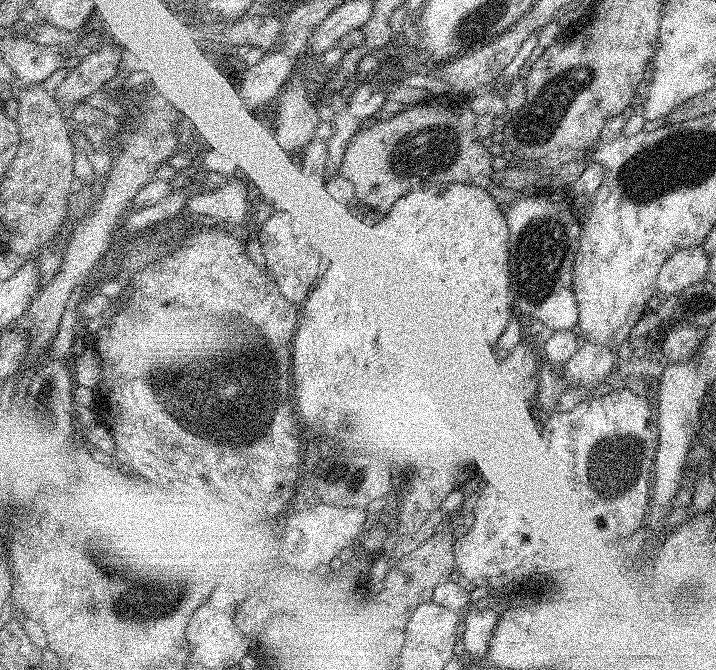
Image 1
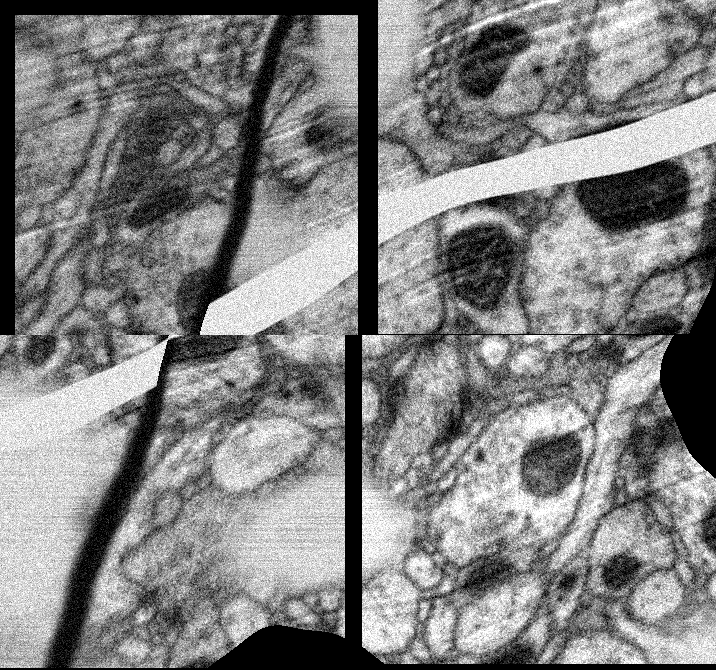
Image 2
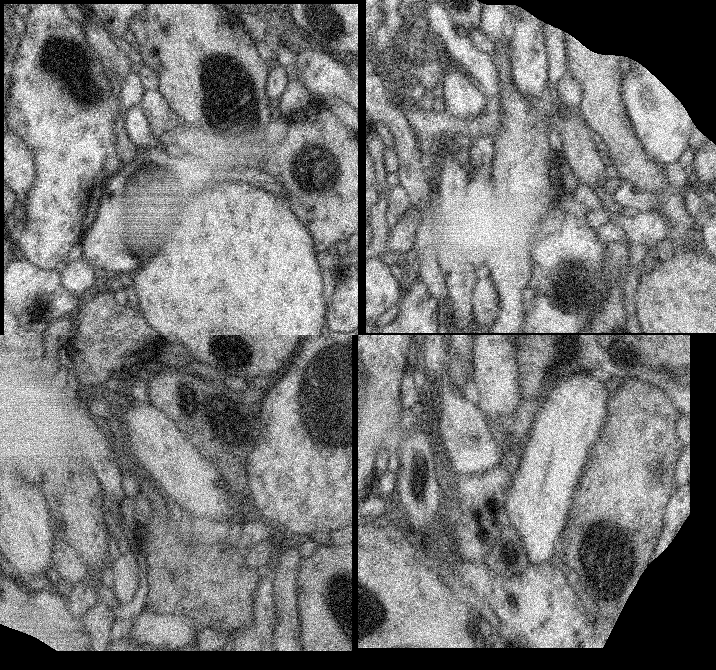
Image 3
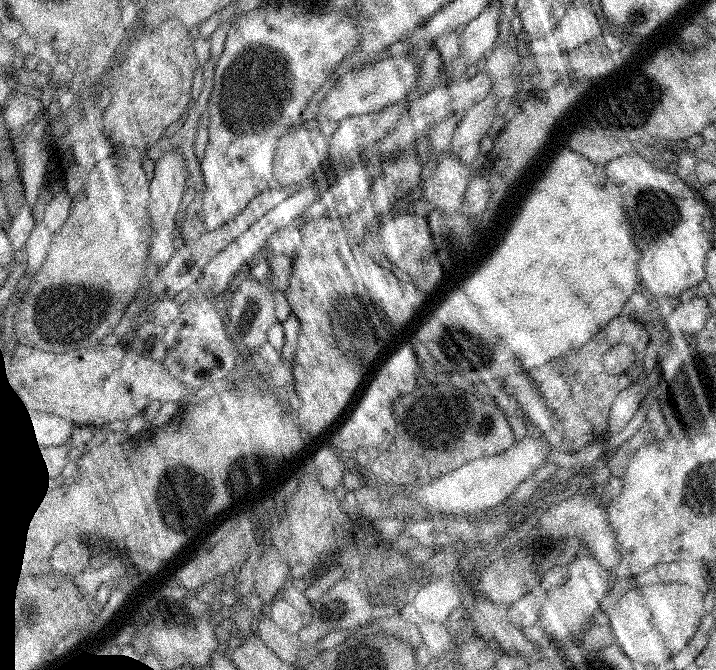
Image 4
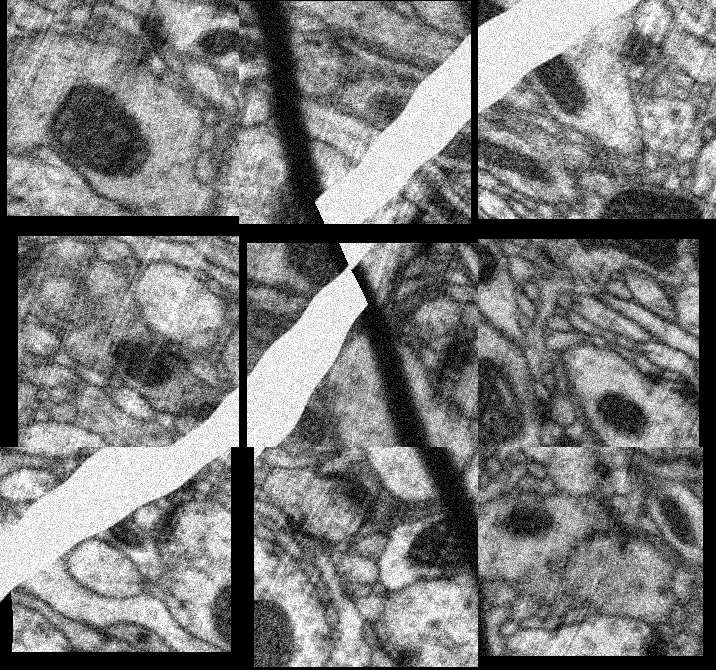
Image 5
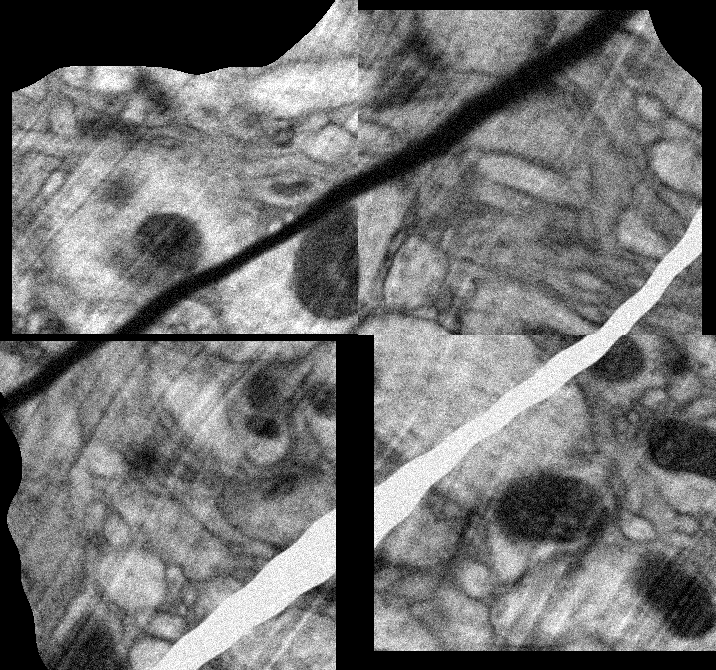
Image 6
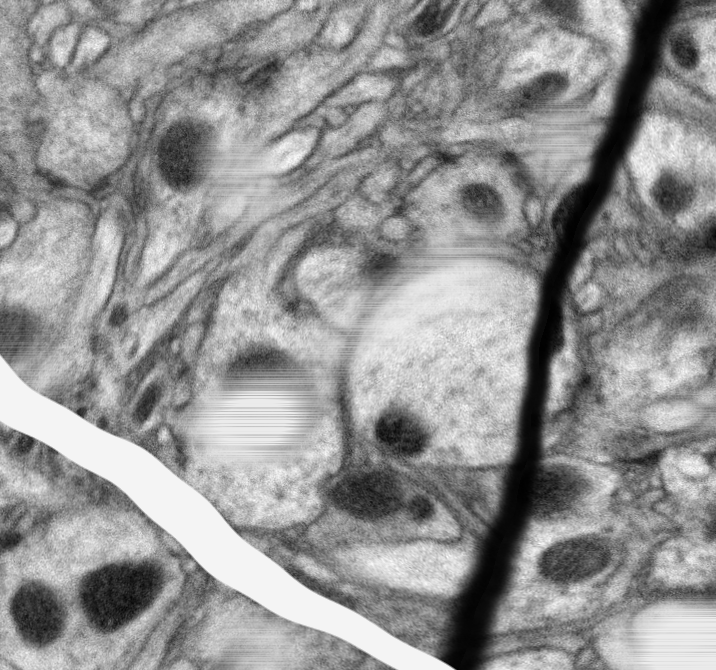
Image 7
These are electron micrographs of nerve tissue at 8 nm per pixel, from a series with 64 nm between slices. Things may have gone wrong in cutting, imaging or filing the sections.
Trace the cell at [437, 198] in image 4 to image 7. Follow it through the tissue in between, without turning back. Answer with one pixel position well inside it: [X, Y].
[359, 215]

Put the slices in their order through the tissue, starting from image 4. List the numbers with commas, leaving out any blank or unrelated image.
4, 7, 3, 6, 1, 2, 5

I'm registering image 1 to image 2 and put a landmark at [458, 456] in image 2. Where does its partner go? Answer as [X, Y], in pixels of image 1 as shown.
[475, 498]

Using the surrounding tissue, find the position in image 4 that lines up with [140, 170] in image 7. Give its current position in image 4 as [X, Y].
[201, 116]

